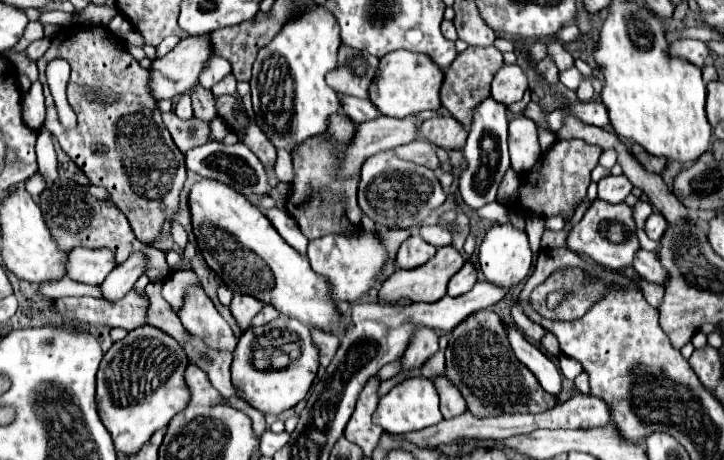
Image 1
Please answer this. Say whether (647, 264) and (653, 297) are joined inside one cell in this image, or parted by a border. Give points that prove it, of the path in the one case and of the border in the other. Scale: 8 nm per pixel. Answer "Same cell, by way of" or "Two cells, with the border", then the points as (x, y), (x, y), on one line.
Two cells, with the border (635, 273), (638, 273), (638, 276), (640, 276), (640, 278), (643, 278), (648, 282), (653, 282), (654, 284), (659, 284), (660, 286), (665, 287)

